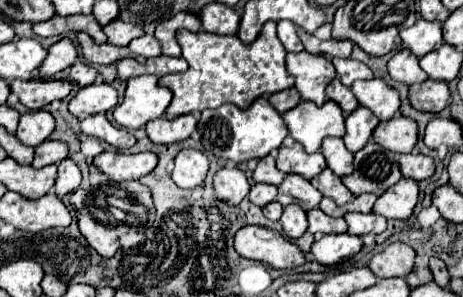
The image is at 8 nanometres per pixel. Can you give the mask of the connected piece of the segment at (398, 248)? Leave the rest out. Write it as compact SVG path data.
M394 242L394 244L388 244L386 250L374 254L368 268L374 272L376 278L394 278L394 276L404 278L408 276L408 272L412 272L414 258L416 254L408 244Z

